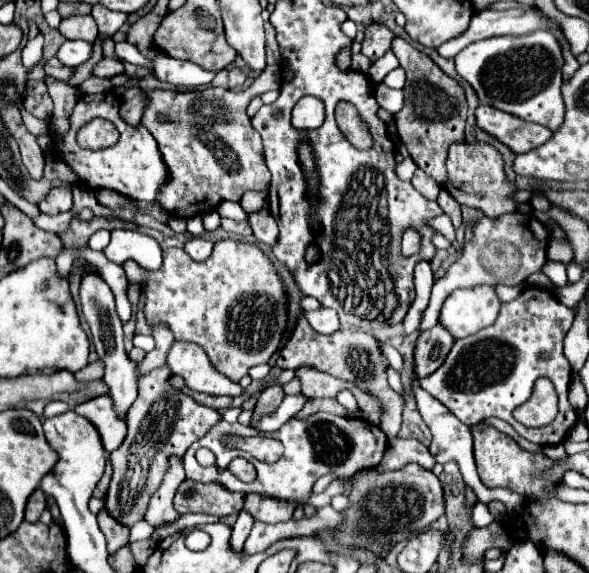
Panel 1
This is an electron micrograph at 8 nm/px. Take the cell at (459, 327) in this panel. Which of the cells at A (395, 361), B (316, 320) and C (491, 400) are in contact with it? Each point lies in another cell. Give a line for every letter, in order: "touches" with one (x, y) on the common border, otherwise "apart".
A: apart
B: apart
C: touches (484, 327)

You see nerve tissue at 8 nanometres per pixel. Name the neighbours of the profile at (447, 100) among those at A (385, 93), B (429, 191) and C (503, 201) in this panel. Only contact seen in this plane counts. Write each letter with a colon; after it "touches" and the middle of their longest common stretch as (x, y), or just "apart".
A: touches (403, 102)
B: touches (430, 176)
C: touches (446, 159)

